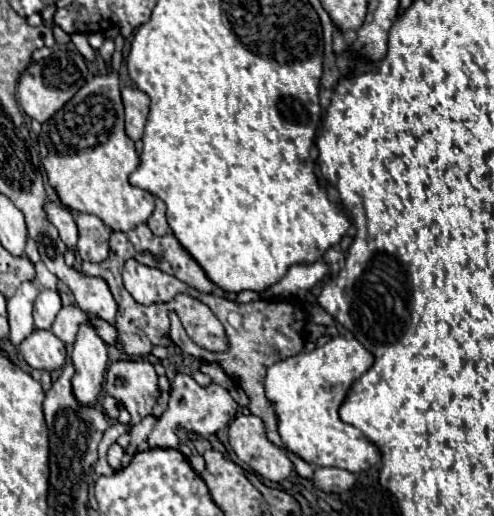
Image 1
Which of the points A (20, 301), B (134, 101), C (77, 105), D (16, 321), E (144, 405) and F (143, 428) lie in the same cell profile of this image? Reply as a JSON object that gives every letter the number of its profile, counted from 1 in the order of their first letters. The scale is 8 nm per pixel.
{"A":1,"B":2,"C":3,"D":1,"E":4,"F":5}

